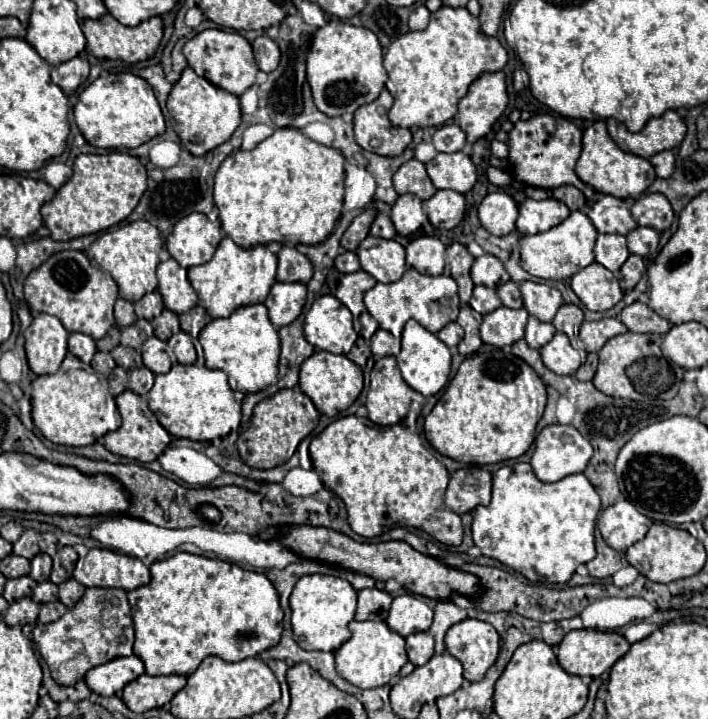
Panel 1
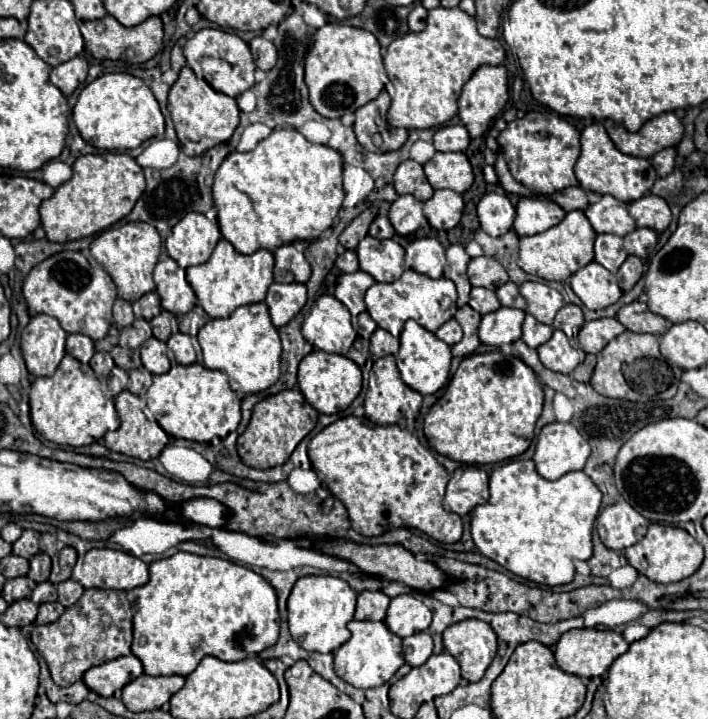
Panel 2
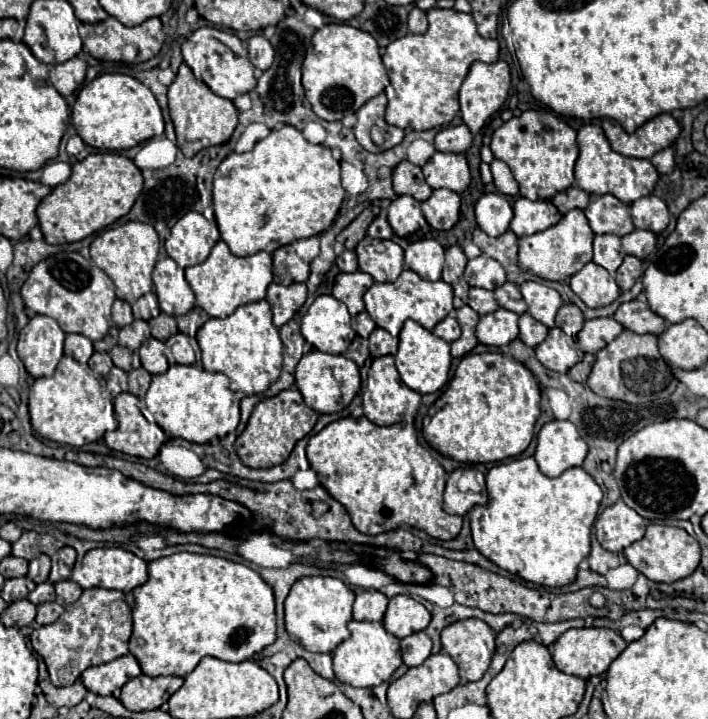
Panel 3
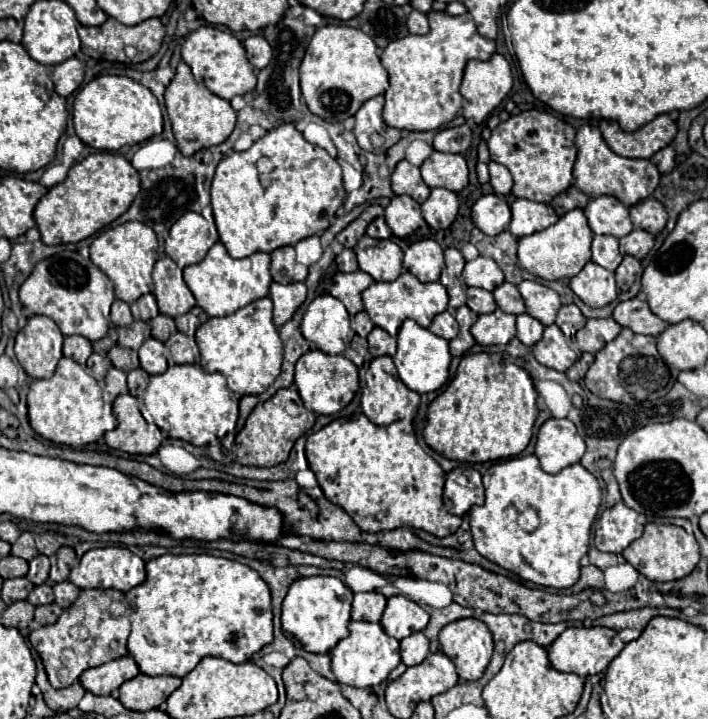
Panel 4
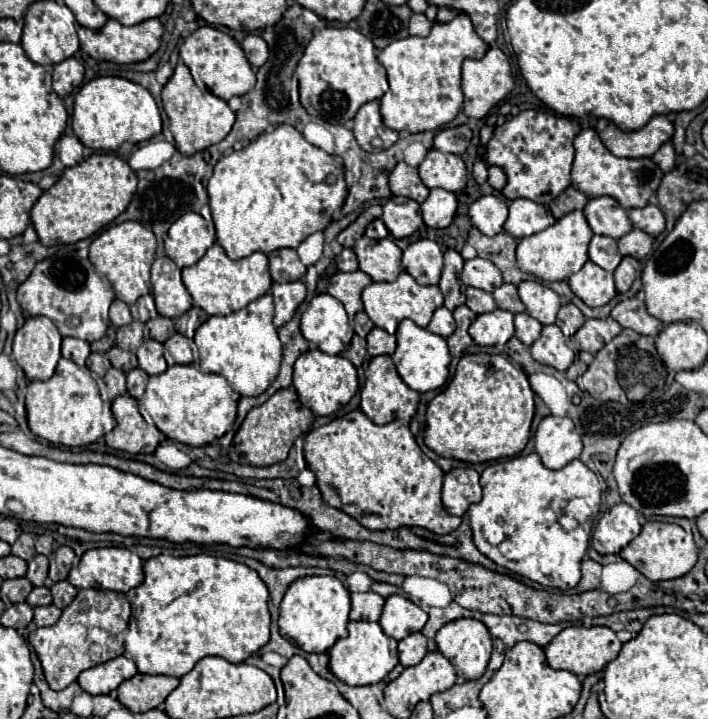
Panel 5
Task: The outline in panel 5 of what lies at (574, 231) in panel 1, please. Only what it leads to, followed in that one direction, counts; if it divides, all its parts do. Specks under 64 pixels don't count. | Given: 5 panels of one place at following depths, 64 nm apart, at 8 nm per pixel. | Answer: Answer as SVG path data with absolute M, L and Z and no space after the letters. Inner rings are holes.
M574 210L560 218L554 226L548 226L542 232L536 232L528 238L522 238L518 242L516 260L520 270L534 274L540 280L554 282L554 280L566 280L572 274L576 274L586 262L588 262L588 244L592 240L592 230L582 214L582 210Z

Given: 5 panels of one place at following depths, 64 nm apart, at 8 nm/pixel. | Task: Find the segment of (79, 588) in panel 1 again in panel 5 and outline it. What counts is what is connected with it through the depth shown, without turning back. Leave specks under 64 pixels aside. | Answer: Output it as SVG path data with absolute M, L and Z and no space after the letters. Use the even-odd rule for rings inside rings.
M68 580L56 582L56 584L50 588L50 592L52 592L54 604L56 604L58 608L66 608L66 606L74 600L74 596L78 594L78 590L76 590Z

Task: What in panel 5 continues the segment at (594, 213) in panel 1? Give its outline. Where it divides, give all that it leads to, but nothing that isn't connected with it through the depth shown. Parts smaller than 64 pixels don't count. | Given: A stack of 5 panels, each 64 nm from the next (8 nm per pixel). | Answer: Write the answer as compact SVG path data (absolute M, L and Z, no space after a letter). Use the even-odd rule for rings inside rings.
M610 196L590 198L584 208L584 216L594 234L612 236L616 240L634 228L628 212Z

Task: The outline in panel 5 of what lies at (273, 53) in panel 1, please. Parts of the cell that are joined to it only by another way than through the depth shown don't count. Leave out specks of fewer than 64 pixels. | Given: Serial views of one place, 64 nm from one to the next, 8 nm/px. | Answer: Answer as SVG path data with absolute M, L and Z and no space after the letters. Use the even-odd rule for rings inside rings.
M248 34L242 40L242 50L246 52L246 58L250 60L250 64L254 68L260 68L268 60L268 46L266 46L266 42L264 42L262 36Z

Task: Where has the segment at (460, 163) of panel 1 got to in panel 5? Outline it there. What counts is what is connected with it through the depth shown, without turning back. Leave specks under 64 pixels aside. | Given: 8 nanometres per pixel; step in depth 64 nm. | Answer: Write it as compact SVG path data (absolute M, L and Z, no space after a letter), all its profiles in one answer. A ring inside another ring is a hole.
M436 148L428 152L424 162L418 166L420 178L428 188L444 188L458 192L466 186L466 164L456 154L444 154Z

